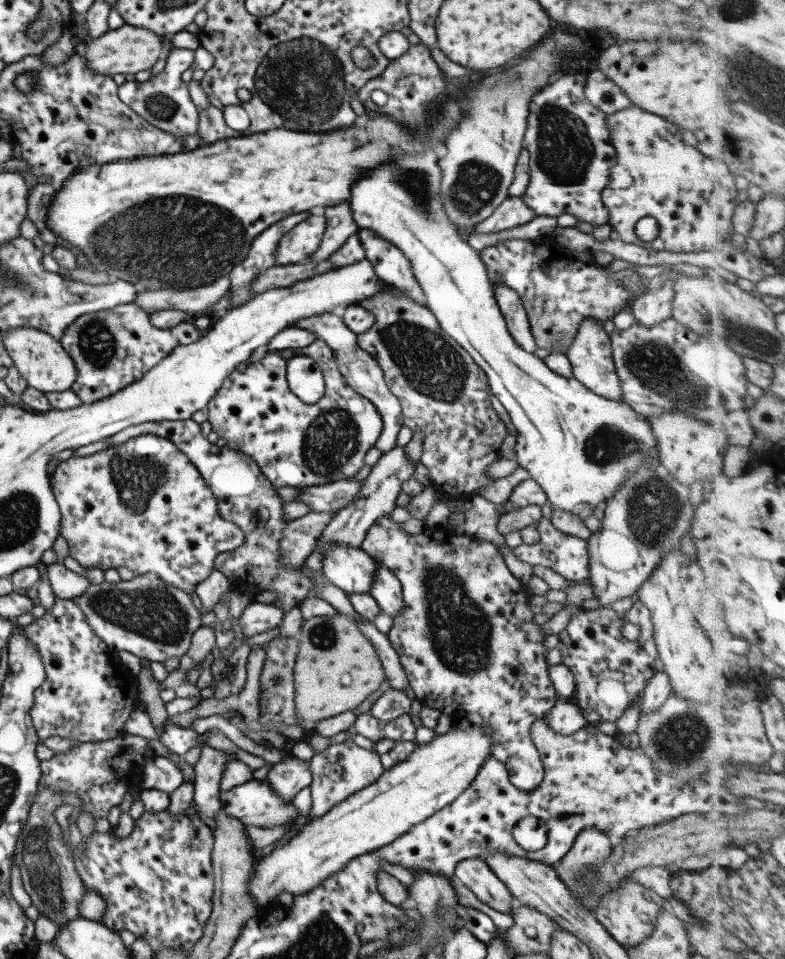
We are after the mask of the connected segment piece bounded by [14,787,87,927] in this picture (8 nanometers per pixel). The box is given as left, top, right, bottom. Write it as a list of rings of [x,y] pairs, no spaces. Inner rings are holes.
[[[37,788],[36,798],[30,806],[25,831],[20,834],[15,848],[16,866],[20,868],[20,876],[24,890],[36,906],[39,914],[52,920],[57,926],[64,926],[80,918],[80,904],[87,891],[80,873],[74,865],[74,855],[63,840],[63,832],[54,816],[54,810],[63,804],[71,804],[74,808],[82,808],[82,802],[76,794],[54,794],[50,788]]]

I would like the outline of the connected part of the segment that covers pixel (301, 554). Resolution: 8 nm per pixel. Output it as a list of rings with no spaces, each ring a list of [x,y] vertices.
[[[312,511],[286,524],[286,528],[282,530],[284,536],[282,536],[282,540],[280,540],[281,555],[283,556],[283,560],[281,562],[283,562],[283,566],[285,566],[285,568],[293,568],[293,570],[302,569],[307,556],[310,556],[314,551],[317,539],[321,536],[322,531],[326,528],[326,525],[330,520],[332,520],[332,518],[332,512]]]

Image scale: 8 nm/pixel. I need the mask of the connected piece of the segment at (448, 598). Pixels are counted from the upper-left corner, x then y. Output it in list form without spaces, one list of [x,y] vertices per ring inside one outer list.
[[[384,515],[378,520],[374,521],[372,527],[368,529],[366,537],[362,541],[362,549],[366,554],[380,566],[388,568],[401,583],[401,590],[403,591],[404,608],[400,615],[394,619],[392,629],[387,633],[387,638],[392,645],[392,648],[398,653],[402,667],[408,675],[409,686],[412,687],[416,699],[422,703],[423,706],[440,711],[446,716],[460,718],[463,717],[471,724],[476,724],[480,728],[486,728],[490,738],[492,738],[492,745],[490,745],[490,754],[496,760],[500,760],[506,767],[509,775],[509,781],[516,787],[522,790],[530,791],[536,789],[542,782],[544,776],[543,762],[540,758],[540,753],[534,745],[532,739],[532,724],[540,718],[545,718],[549,709],[554,707],[561,699],[557,696],[552,681],[550,680],[548,670],[550,664],[546,659],[548,650],[544,649],[544,640],[547,638],[541,632],[541,626],[534,624],[532,610],[529,606],[531,595],[528,593],[528,588],[518,578],[515,578],[512,573],[508,571],[503,560],[502,551],[496,548],[492,542],[478,539],[474,536],[468,535],[454,535],[453,540],[442,541],[428,538],[424,534],[409,534],[402,529],[402,523],[396,523],[388,515]]]

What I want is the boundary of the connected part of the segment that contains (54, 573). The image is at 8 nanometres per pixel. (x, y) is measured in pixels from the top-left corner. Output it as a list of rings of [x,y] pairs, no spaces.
[[[62,562],[46,566],[52,593],[56,599],[78,599],[91,586],[87,578],[68,570]]]

